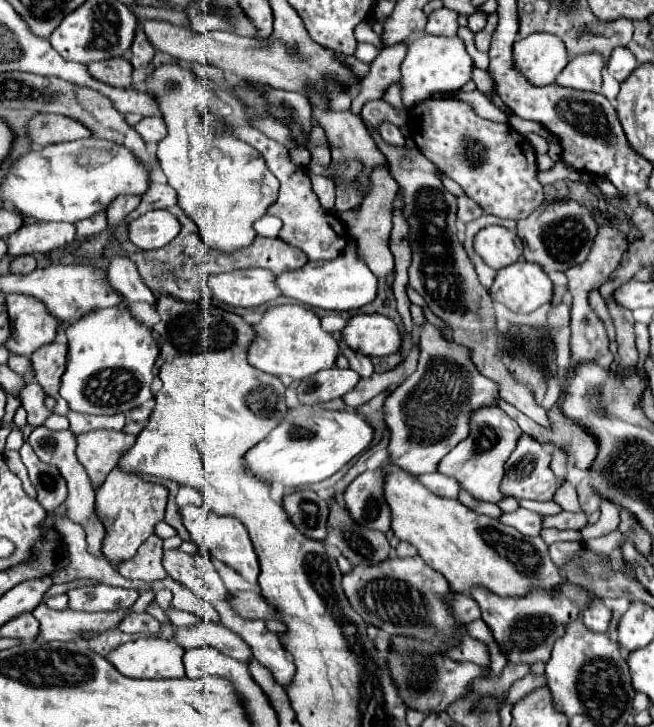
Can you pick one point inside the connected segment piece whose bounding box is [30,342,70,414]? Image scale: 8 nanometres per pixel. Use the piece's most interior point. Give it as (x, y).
(49, 362)

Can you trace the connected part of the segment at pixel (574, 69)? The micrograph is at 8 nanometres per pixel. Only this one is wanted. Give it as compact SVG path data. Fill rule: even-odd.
M580 54L568 62L568 66L560 72L556 82L560 86L598 92L602 86L602 70L606 62L602 54Z

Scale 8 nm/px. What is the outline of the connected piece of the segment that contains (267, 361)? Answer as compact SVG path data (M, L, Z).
M300 304L270 308L254 328L258 336L248 350L248 362L272 376L288 376L300 382L318 370L332 368L340 352L340 342L320 326L320 318L312 310Z

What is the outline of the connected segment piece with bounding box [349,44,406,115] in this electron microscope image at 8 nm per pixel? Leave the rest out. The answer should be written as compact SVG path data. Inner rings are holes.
M396 44L390 48L382 48L378 58L372 62L368 76L360 84L358 96L352 99L350 112L359 115L362 104L368 100L380 100L384 96L384 90L400 80L400 64L406 56L406 46Z

